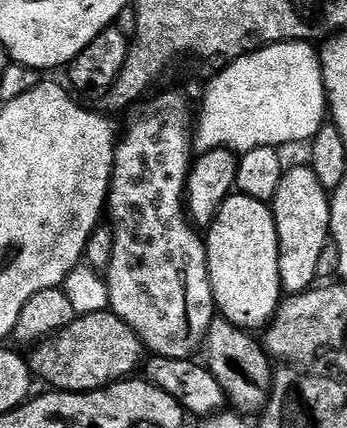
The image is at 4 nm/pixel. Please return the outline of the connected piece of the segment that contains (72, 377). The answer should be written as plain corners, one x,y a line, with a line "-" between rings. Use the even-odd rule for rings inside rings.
109,309
77,316
64,329
41,340
34,349
28,355
30,370
55,391
100,391
133,376
144,359
138,334

